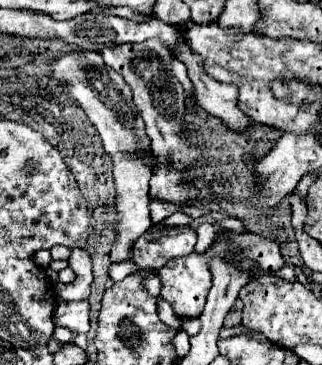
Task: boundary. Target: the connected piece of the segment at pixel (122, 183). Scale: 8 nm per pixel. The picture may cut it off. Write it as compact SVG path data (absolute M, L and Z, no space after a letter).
M67 53L59 59L51 61L53 77L63 81L67 87L67 95L73 97L83 111L87 113L89 121L95 125L103 139L105 151L113 159L113 177L115 177L115 207L117 207L117 221L115 221L115 241L111 245L111 263L131 261L131 247L135 239L139 239L151 227L151 209L149 209L149 179L153 175L151 163L143 161L145 155L151 155L151 139L147 139L145 123L137 113L133 103L131 87L127 87L125 79L103 63L99 53Z

